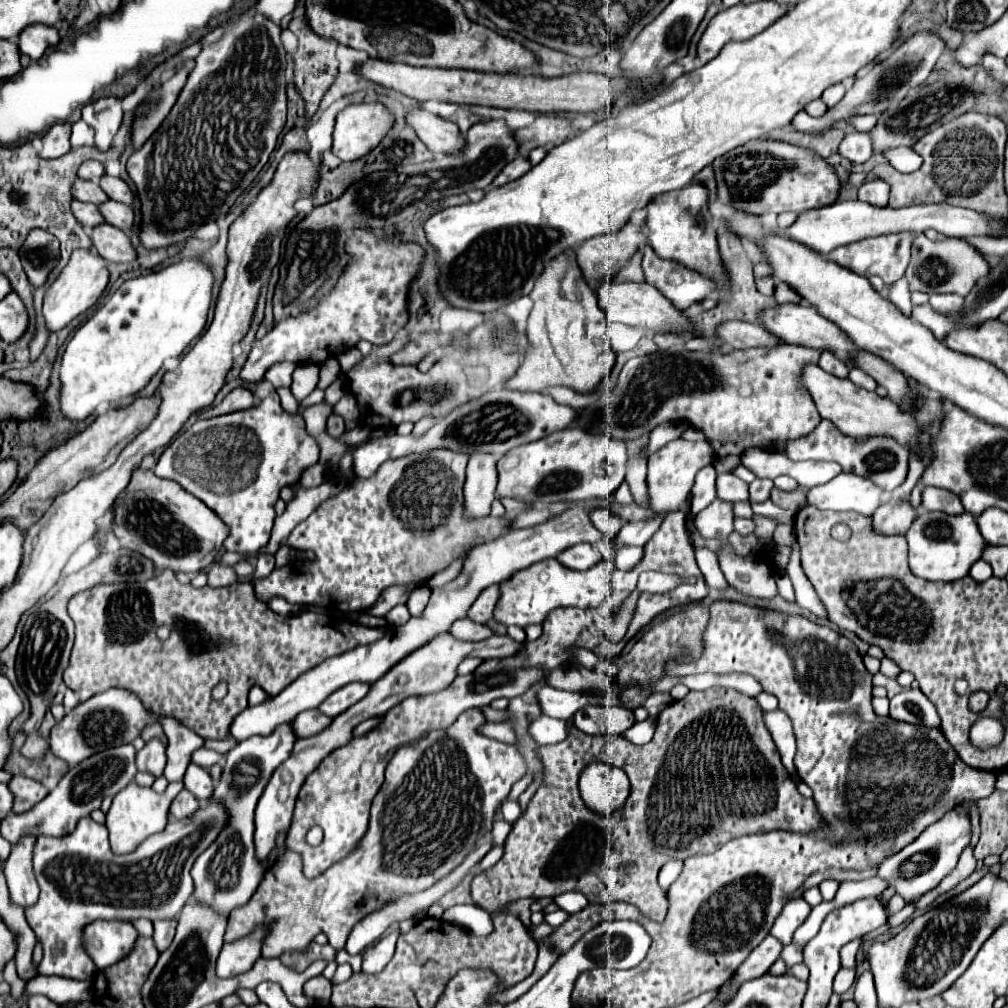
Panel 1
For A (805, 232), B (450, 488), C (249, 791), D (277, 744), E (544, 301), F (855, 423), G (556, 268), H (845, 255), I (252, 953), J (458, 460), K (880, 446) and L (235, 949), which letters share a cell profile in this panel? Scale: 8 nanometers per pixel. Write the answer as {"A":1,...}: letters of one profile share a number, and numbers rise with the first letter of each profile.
{"A":1,"B":2,"C":3,"D":3,"E":4,"F":5,"G":4,"H":6,"I":7,"J":2,"K":8,"L":7}

